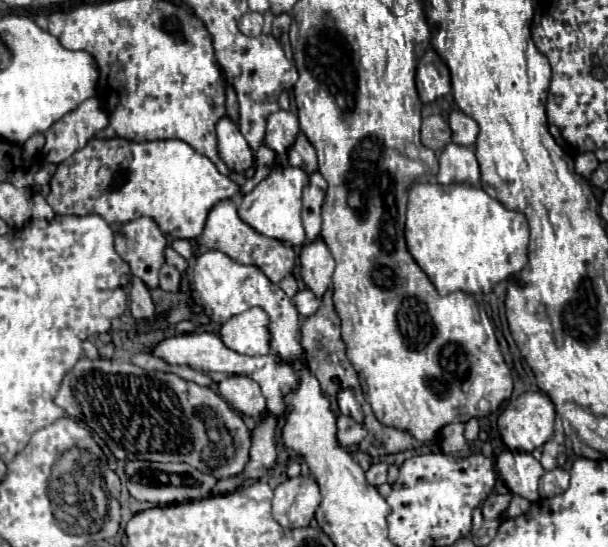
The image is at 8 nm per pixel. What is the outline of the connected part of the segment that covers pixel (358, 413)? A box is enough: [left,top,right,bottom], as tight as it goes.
[336,388,364,422]

